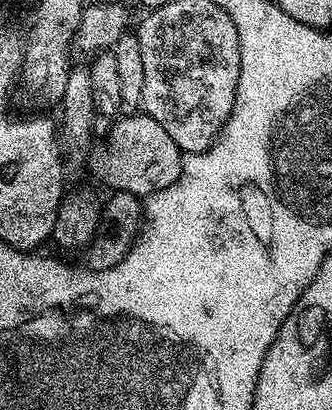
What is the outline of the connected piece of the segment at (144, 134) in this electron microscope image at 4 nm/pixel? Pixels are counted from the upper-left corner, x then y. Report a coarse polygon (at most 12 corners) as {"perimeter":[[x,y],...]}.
{"perimeter":[[123,116],[92,147],[91,172],[146,198],[173,186],[185,156],[165,126]]}

